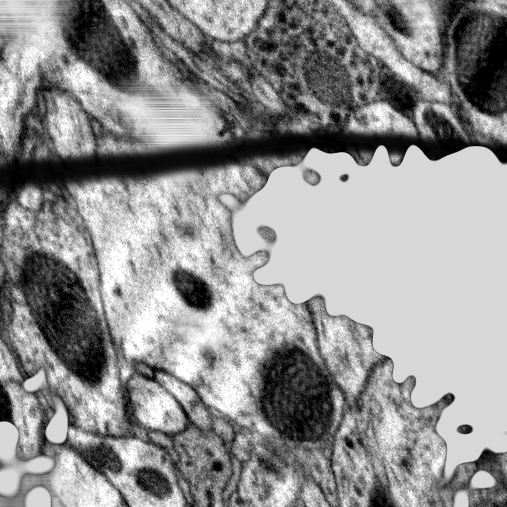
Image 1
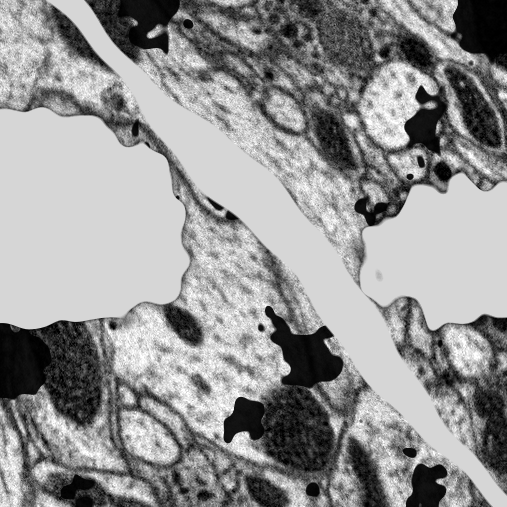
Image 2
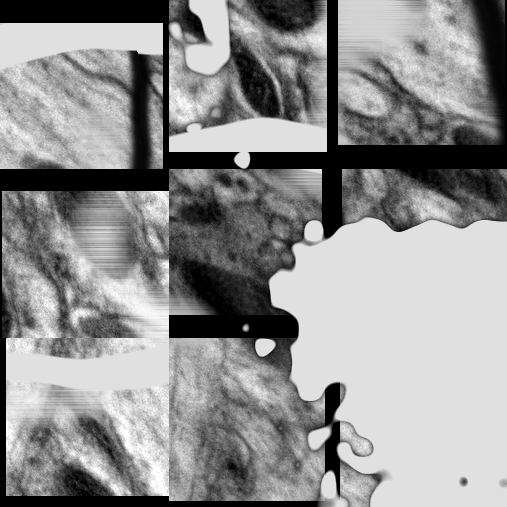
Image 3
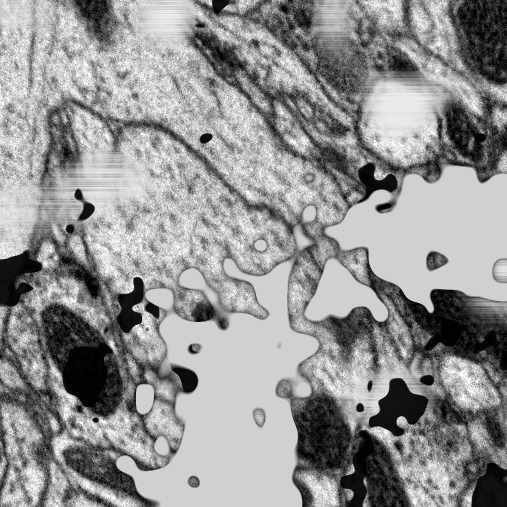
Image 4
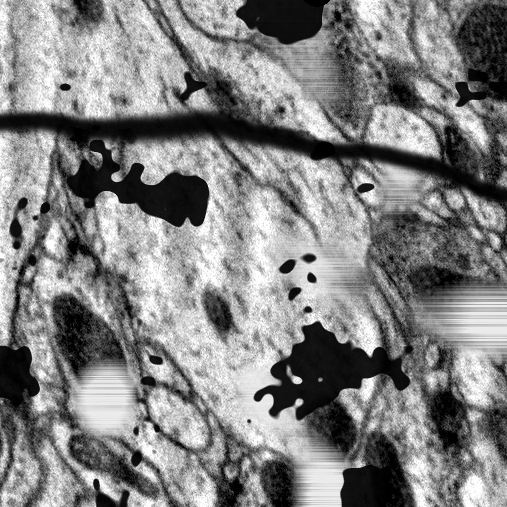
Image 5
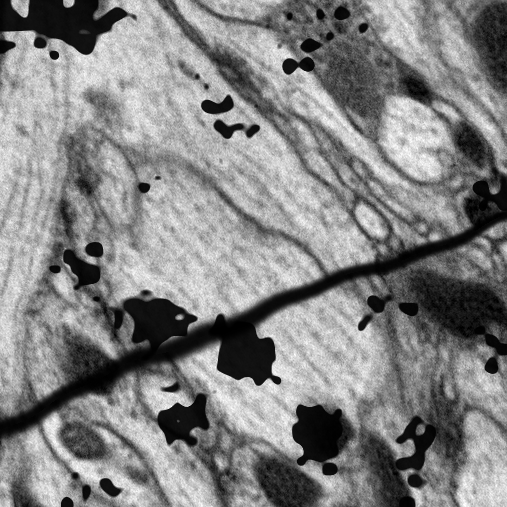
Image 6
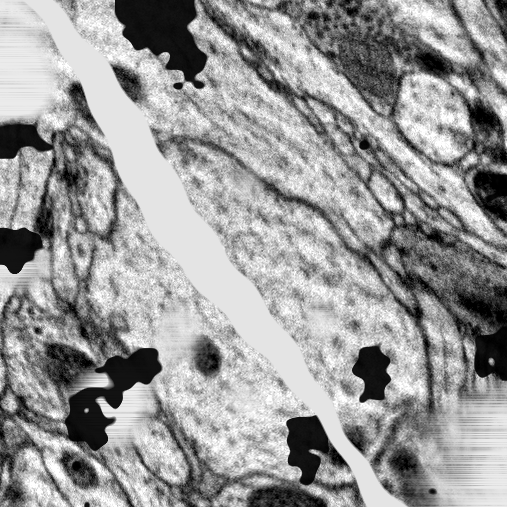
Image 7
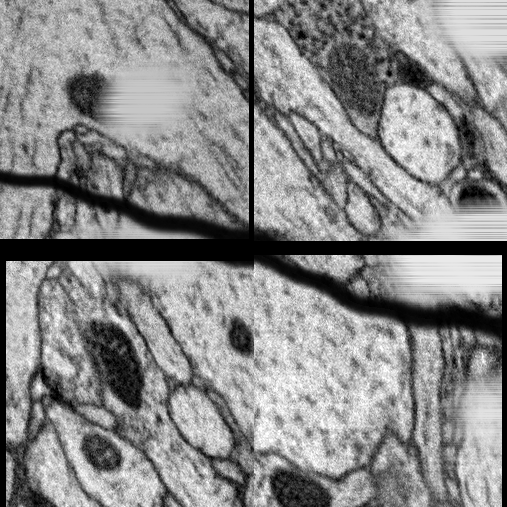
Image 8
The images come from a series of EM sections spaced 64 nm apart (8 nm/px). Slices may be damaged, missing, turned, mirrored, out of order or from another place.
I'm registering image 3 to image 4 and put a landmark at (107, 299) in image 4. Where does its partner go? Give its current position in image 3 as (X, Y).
(133, 476)

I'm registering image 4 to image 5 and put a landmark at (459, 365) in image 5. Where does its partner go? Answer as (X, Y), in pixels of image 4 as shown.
(457, 378)

